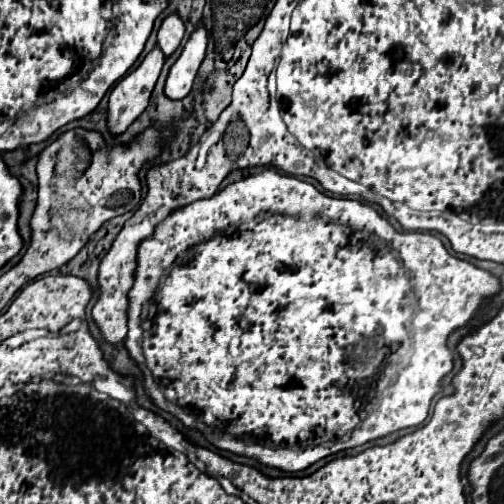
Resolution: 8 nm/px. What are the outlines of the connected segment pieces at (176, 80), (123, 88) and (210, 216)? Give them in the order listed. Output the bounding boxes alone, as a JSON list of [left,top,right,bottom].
[[165,22,209,100],[109,48,165,134],[110,170,499,478]]

